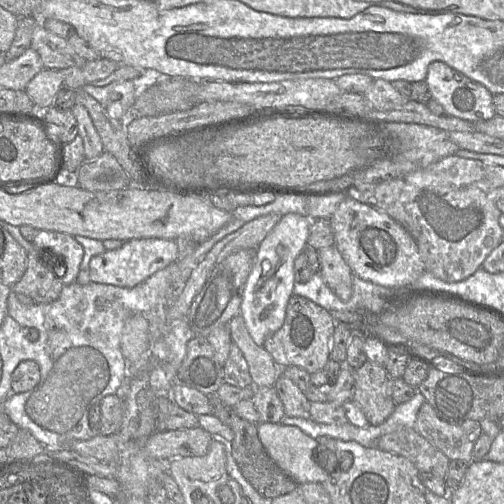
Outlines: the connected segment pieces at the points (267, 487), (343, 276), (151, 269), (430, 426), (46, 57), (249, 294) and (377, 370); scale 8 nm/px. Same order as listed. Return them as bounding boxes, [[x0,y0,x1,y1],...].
[[209,396,299,499],[317,245,352,301],[89,238,179,288],[414,401,482,463],[30,21,86,69],[239,215,311,346],[352,361,396,426]]

